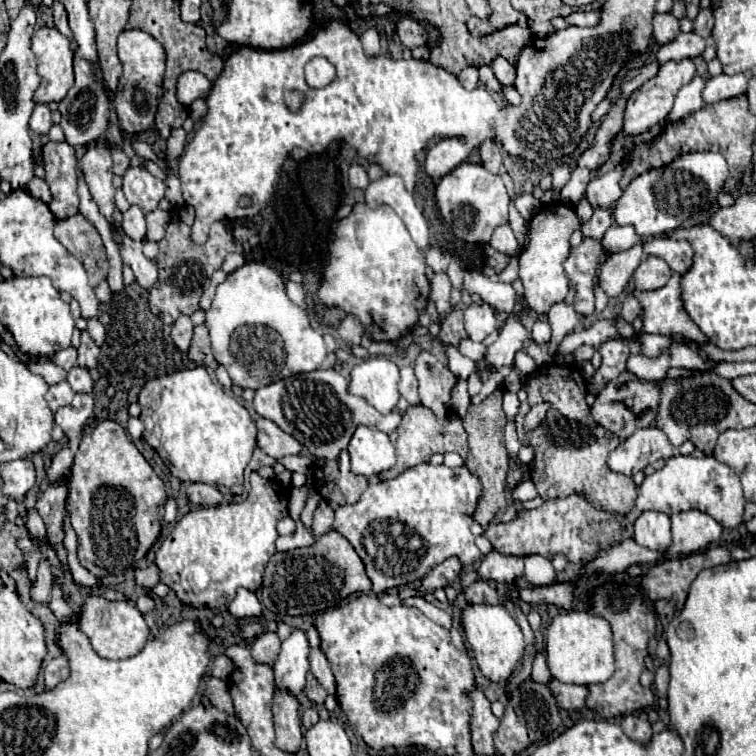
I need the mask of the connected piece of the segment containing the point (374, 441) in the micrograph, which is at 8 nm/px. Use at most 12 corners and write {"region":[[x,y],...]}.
{"region":[[359,426],[349,442],[351,470],[375,476],[395,464],[381,430]]}

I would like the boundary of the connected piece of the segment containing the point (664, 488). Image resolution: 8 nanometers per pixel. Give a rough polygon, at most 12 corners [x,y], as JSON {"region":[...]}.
{"region":[[673,456],[627,514],[701,510],[743,522],[737,474],[713,456]]}

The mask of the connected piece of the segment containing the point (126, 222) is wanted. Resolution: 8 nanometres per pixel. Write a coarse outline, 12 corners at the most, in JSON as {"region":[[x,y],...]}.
{"region":[[131,206],[123,214],[123,232],[145,238],[145,214]]}

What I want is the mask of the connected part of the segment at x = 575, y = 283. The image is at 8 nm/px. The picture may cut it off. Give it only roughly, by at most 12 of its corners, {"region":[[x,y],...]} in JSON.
{"region":[[583,238],[563,268],[573,308],[593,314],[603,246]]}

